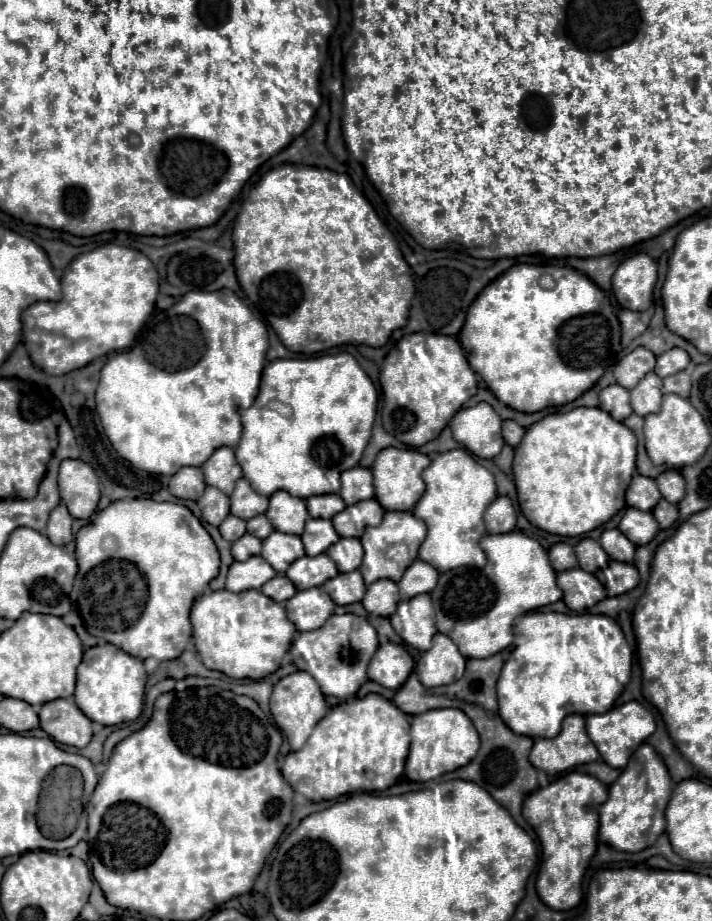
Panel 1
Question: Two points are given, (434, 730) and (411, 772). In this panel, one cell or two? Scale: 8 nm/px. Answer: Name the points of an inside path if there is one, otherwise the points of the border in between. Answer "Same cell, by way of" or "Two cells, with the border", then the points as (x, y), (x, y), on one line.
Same cell, by way of (421, 752)

